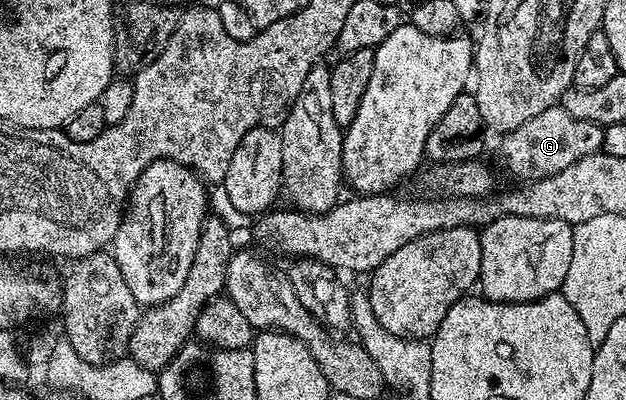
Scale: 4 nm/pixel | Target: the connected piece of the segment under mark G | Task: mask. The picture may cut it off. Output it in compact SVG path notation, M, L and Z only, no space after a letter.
M562 106L546 109L546 113L538 113L538 117L530 117L526 125L507 132L500 143L500 155L508 162L508 171L516 181L545 179L554 173L562 173L562 169L574 165L574 161L582 161L582 157L597 154L602 148L604 128L594 121L578 121L566 113Z

